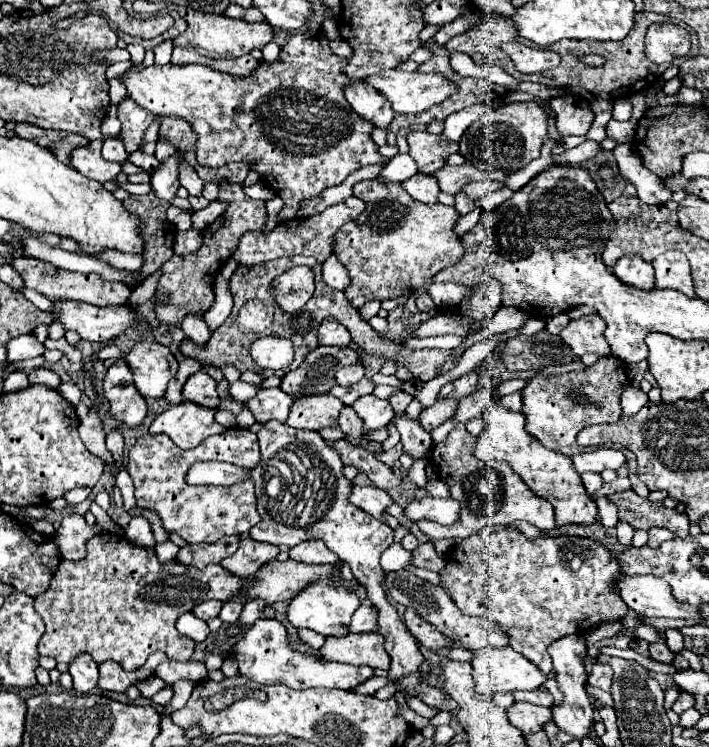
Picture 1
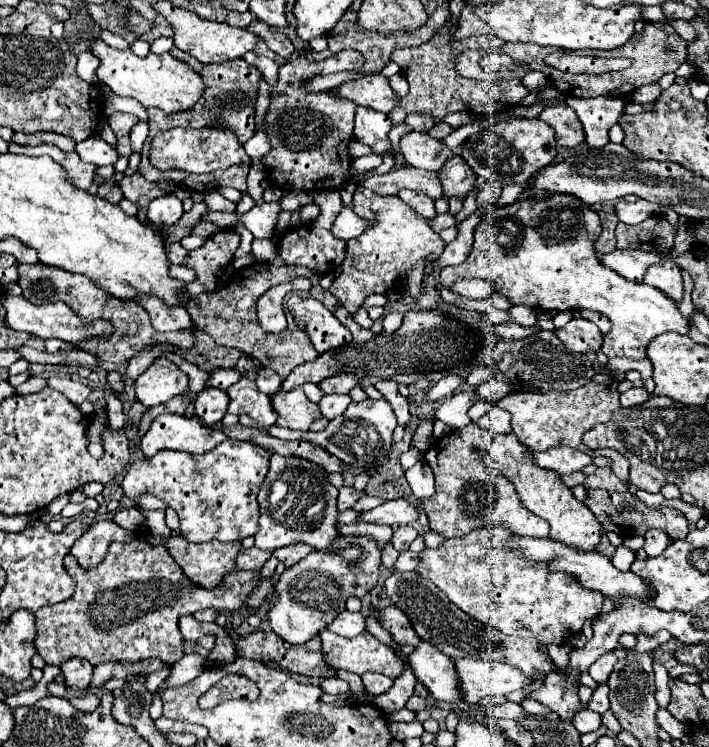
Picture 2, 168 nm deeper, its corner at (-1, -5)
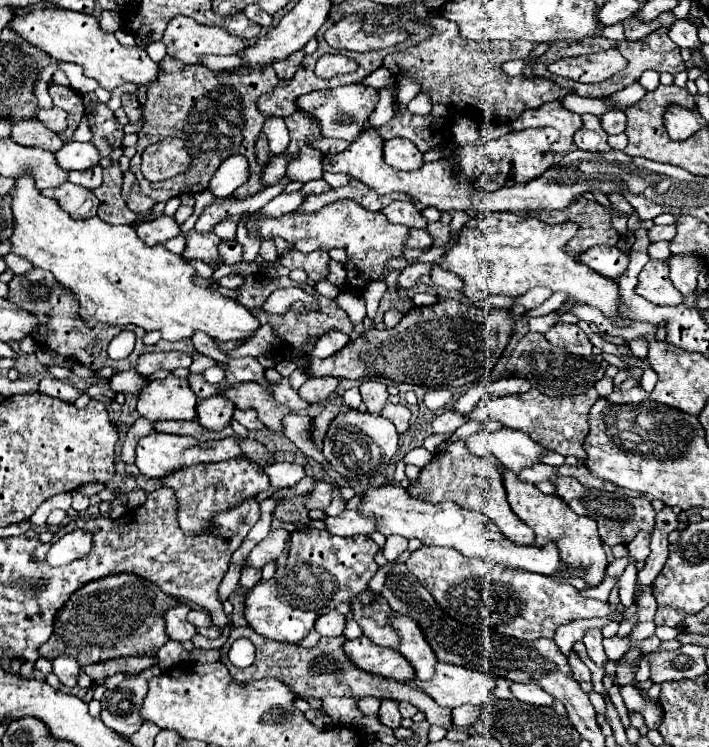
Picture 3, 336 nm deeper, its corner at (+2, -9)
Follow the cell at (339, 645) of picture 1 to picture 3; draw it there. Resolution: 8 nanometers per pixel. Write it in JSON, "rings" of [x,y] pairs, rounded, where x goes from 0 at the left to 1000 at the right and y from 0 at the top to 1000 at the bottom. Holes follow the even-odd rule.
{"rings":[[[515,851],[501,857],[487,857],[484,870],[506,897],[566,913],[580,913],[585,908],[583,892],[574,889],[574,884],[566,878],[563,870],[523,862],[523,857],[518,857]]]}

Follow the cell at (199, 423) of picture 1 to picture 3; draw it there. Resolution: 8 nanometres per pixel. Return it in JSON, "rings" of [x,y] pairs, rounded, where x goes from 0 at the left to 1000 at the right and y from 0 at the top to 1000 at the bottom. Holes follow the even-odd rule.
{"rings":[[[213,578],[210,584],[202,584],[193,597],[193,613],[190,621],[196,632],[205,640],[230,640],[238,632],[255,627],[255,624],[269,624],[281,618],[315,618],[340,610],[340,602],[334,597],[334,589],[329,586],[315,586],[315,589],[295,589],[295,592],[281,592],[269,584],[247,584],[247,581],[230,581],[230,578]]]}

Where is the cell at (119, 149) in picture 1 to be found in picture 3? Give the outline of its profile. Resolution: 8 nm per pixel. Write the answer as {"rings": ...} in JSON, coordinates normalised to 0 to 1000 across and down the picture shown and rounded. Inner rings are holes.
{"rings":[[[94,190],[83,203],[78,203],[80,220],[92,228],[120,228],[137,222],[142,209],[128,190]]]}

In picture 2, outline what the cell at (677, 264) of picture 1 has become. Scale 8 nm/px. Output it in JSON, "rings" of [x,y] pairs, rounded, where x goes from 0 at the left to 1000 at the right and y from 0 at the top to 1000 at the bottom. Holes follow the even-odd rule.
{"rings":[[[937,345],[931,353],[928,351],[920,353],[908,367],[908,380],[917,380],[917,383],[934,388],[939,396],[945,396],[953,404],[959,404],[965,396],[959,359],[945,345]]]}

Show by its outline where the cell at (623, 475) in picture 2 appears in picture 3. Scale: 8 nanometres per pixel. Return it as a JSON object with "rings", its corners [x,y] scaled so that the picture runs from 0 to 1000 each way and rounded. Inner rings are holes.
{"rings":[[[755,519],[740,525],[740,541],[718,541],[718,533],[681,533],[670,549],[664,552],[664,560],[670,562],[701,562],[712,573],[726,573],[749,584],[755,592],[763,597],[791,608],[791,610],[814,610],[817,616],[825,616],[825,584],[831,576],[831,546],[845,535],[845,527],[839,519],[828,522],[825,527],[817,530],[786,530],[774,533]]]}

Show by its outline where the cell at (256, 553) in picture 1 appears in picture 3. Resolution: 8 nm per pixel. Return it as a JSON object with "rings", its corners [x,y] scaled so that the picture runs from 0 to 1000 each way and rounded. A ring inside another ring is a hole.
{"rings":[[[346,758],[346,760],[340,763],[340,784],[346,784],[346,787],[357,787],[365,776],[368,776],[368,760]]]}

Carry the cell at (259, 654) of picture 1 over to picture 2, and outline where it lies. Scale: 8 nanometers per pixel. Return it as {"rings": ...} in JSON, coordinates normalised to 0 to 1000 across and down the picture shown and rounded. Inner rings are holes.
{"rings":[[[460,908],[460,910],[454,910],[454,924],[460,929],[491,929],[494,926],[491,916],[485,910],[480,910],[480,908]]]}

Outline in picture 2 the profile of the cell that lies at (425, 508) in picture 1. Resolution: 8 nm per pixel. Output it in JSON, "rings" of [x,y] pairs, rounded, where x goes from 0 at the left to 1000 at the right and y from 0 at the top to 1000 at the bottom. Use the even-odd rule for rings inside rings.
{"rings":[[[544,669],[533,680],[508,685],[505,699],[570,704],[570,701],[581,701],[587,693],[590,693],[590,683],[581,675],[575,675],[575,669]]]}

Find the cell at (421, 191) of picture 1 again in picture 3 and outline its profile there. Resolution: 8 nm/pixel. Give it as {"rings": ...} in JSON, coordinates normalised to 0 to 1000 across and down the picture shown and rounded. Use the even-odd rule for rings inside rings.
{"rings":[[[551,270],[546,278],[537,281],[554,300],[571,300],[574,305],[602,305],[602,295],[594,286],[591,278],[585,278],[585,270]]]}

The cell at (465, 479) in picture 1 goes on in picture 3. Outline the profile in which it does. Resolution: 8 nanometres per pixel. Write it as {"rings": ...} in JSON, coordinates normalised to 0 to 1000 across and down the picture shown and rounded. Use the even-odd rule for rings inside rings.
{"rings":[[[645,589],[630,594],[628,602],[611,608],[608,618],[594,629],[591,640],[585,643],[585,648],[577,651],[577,664],[588,667],[588,669],[602,669],[608,675],[619,675],[619,672],[642,672],[650,680],[664,680],[670,685],[684,688],[690,696],[695,696],[701,701],[701,707],[709,712],[712,720],[718,720],[726,728],[752,728],[755,726],[755,712],[735,699],[726,685],[718,680],[718,672],[712,667],[712,653],[709,653],[709,640],[707,640],[707,629],[701,627],[701,616],[698,613],[687,613],[687,610],[670,610],[667,605],[661,605],[661,600],[656,597],[656,592]]]}

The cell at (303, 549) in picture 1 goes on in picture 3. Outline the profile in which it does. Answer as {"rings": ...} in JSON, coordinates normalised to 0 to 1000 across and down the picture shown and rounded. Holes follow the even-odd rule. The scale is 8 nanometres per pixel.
{"rings":[[[382,710],[374,723],[368,723],[351,742],[346,758],[360,758],[371,760],[377,752],[391,750],[402,736],[405,736],[405,723],[408,723],[408,710]]]}

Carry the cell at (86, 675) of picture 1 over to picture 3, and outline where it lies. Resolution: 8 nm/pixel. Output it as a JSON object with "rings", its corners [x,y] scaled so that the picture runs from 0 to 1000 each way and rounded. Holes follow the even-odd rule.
{"rings":[[[83,878],[75,884],[75,902],[86,910],[89,918],[97,918],[103,921],[109,916],[109,908],[111,908],[111,886],[106,881],[97,881],[97,878]]]}

